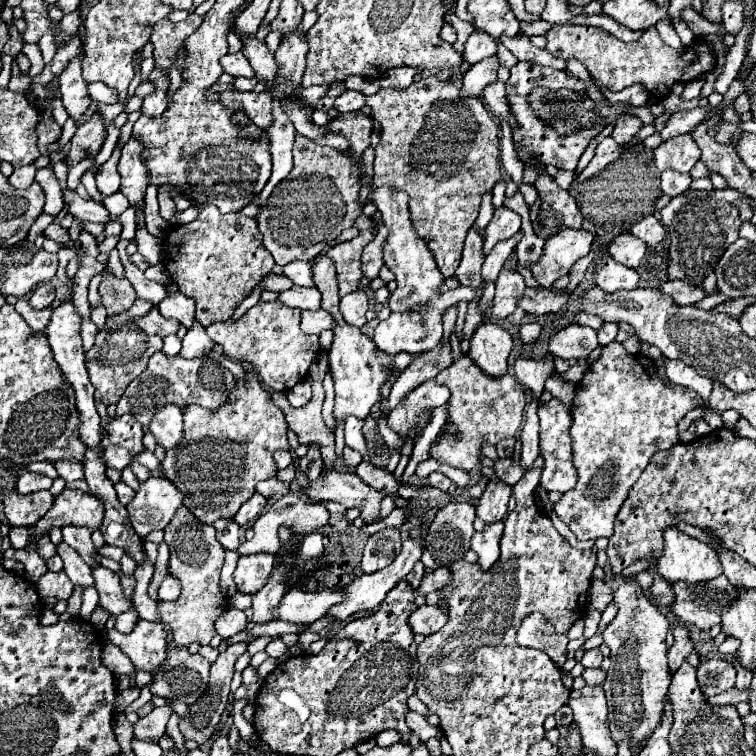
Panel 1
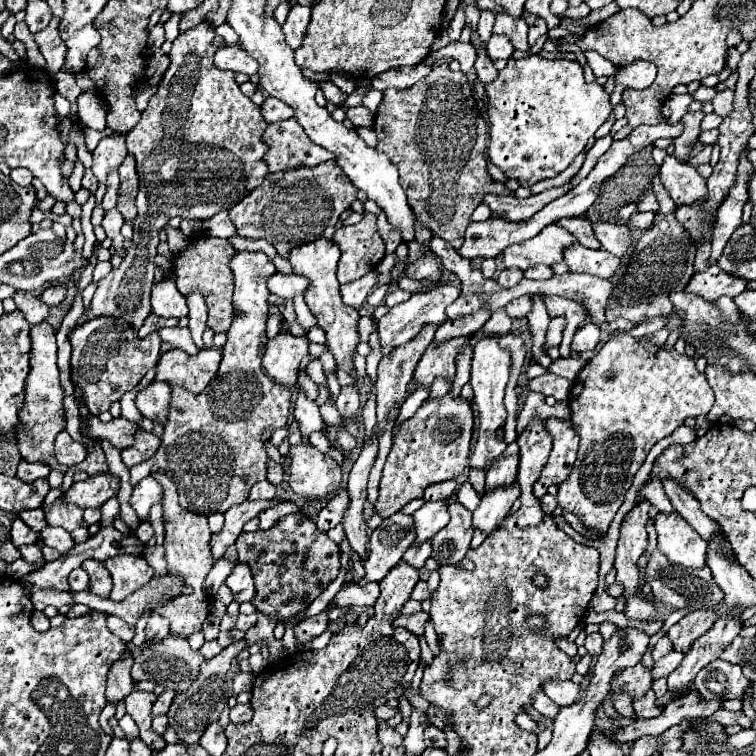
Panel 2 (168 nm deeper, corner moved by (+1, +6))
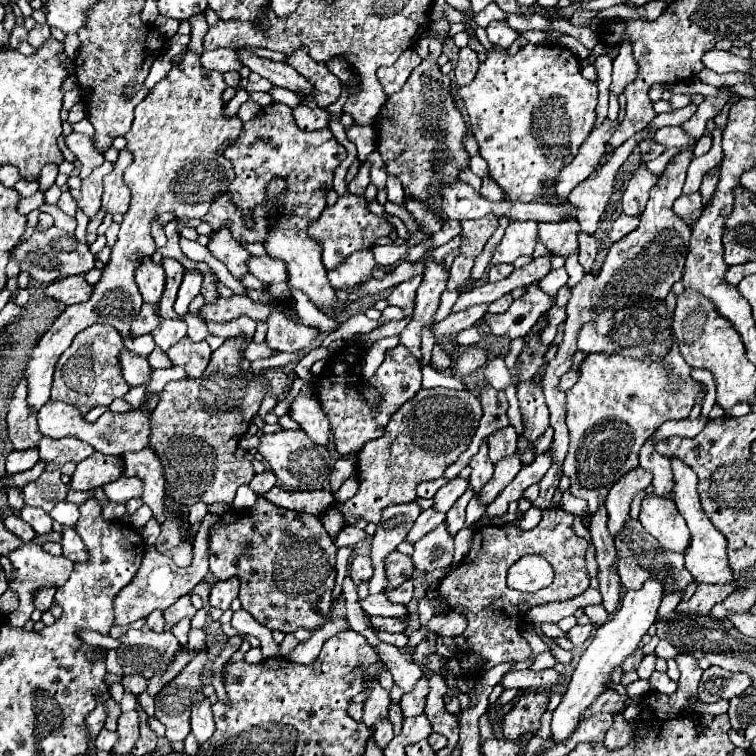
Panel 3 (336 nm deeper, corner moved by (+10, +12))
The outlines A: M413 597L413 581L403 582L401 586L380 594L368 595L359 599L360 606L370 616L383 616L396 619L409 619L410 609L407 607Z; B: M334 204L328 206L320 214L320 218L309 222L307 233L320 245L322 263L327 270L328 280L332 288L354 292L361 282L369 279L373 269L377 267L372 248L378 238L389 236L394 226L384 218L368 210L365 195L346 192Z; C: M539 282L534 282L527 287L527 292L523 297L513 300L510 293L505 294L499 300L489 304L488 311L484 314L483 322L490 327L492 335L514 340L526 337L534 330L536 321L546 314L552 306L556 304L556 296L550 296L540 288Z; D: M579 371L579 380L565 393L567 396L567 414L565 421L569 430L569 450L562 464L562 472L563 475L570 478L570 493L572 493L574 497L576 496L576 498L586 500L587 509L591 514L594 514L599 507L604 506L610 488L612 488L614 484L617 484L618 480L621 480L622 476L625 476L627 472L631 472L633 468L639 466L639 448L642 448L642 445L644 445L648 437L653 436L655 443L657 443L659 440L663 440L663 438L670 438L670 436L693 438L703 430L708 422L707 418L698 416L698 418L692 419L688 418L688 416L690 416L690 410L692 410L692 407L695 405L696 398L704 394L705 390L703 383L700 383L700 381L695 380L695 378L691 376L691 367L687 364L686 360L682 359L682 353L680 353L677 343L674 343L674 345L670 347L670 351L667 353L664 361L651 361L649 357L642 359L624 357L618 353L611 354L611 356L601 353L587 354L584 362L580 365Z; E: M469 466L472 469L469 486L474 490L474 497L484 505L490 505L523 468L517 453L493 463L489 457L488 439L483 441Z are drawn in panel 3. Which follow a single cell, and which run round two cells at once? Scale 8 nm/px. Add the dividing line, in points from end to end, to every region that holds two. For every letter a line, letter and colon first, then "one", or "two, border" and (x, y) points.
A: two, border (386, 592), (385, 594), (394, 602), (406, 605)
B: two, border (370, 249), (365, 248), (354, 251), (340, 264), (327, 271)
C: two, border (513, 300), (502, 313), (486, 311)
D: two, border (687, 418), (667, 420), (651, 435)
E: two, border (494, 463), (492, 475), (481, 488), (477, 497)

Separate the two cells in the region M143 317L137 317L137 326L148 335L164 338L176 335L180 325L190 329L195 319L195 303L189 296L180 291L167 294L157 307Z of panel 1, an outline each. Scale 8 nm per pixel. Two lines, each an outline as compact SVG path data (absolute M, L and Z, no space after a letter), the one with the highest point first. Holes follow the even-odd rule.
M180 291L167 294L157 305L158 312L167 319L174 319L190 329L195 319L195 303Z
M157 307L151 308L152 310L143 317L137 317L137 326L144 330L148 335L158 335L164 338L169 335L176 335L180 323L174 319L167 319L160 315Z

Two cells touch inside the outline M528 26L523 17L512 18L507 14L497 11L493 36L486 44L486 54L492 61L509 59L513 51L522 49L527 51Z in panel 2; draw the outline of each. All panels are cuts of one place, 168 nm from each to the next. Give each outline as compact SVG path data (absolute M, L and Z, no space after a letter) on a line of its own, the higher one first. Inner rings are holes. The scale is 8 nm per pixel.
M497 11L493 34L507 37L515 49L527 51L530 48L528 26L523 17L512 18L501 11Z
M493 34L486 44L486 54L492 61L509 59L509 57L512 57L514 50L516 50L515 47L503 35Z

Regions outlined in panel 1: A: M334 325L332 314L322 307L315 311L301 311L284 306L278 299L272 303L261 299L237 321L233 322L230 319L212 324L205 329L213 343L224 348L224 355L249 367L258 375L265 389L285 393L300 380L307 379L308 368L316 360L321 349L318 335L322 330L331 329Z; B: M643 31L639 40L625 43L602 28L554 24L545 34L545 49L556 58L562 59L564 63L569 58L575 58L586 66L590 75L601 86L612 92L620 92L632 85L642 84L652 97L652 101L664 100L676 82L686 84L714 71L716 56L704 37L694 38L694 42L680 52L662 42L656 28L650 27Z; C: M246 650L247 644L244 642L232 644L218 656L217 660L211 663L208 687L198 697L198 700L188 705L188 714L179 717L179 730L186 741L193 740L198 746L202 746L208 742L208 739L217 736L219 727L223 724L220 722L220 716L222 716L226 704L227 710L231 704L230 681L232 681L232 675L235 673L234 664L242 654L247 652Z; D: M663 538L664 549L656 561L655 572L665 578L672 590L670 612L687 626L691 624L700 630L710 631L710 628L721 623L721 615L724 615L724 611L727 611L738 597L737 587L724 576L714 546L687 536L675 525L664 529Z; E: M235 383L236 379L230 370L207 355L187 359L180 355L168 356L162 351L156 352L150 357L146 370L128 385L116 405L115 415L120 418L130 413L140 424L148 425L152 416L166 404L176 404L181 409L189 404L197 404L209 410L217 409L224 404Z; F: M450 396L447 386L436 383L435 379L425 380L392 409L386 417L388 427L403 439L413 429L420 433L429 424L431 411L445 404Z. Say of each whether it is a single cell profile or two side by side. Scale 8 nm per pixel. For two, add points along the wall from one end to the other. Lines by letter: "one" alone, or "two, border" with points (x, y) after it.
A: two, border (301, 311), (299, 327), (305, 334), (314, 334), (317, 337)
B: one
C: one
D: two, border (722, 574), (703, 581), (686, 582), (684, 580), (670, 580), (668, 582)
E: one
F: one

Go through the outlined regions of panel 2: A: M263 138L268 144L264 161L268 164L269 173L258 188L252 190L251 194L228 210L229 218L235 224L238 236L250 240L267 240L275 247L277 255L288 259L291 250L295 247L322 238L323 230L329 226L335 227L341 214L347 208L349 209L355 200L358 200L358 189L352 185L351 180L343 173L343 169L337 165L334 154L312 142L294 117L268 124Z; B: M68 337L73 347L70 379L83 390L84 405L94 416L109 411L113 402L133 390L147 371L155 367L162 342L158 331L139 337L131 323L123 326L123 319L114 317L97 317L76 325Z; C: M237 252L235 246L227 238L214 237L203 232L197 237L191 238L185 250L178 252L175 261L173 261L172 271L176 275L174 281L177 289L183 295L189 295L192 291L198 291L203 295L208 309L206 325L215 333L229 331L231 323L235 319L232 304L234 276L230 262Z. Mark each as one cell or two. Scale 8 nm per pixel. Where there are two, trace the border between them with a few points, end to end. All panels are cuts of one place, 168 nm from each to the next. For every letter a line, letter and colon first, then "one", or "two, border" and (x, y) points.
A: two, border (334, 160), (325, 160), (312, 166), (300, 165), (269, 173)
B: one
C: one

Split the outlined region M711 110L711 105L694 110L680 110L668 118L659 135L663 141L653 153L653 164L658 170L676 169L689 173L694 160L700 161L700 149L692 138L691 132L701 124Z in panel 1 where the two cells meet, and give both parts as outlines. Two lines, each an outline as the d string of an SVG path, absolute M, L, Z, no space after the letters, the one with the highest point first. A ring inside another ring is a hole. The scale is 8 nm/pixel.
M711 105L706 107L697 107L694 110L680 110L668 118L664 128L660 130L661 140L676 139L676 136L688 135L701 124L711 110Z
M691 134L665 140L652 153L653 164L661 171L676 169L681 173L689 173L694 167L694 160L700 161L700 149Z

